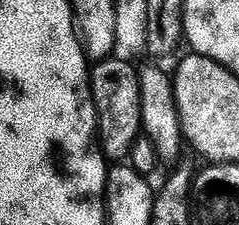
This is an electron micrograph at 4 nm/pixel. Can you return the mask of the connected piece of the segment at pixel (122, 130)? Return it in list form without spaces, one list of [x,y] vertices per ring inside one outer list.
[[[110,58],[91,68],[93,95],[99,98],[99,147],[109,162],[130,159],[133,147],[143,136],[141,123],[141,86],[138,70],[132,63]]]

